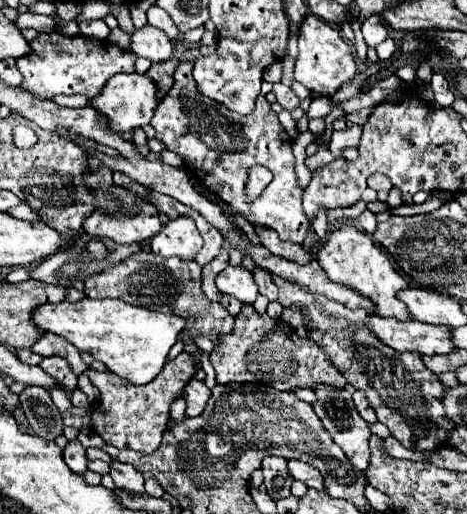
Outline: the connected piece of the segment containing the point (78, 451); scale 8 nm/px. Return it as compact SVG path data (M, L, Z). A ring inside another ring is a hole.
M69 440L65 450L63 450L63 458L65 464L75 472L75 474L83 474L87 470L87 458L85 458L85 448L81 446L79 440Z

